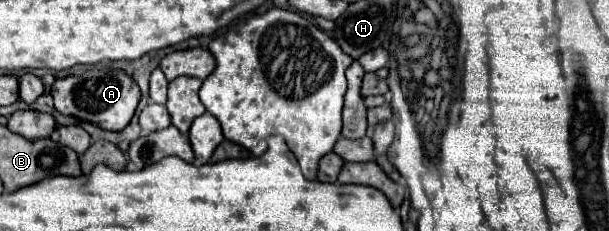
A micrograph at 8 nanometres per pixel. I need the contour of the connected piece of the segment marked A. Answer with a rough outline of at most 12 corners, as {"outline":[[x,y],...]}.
{"outline":[[115,68],[59,78],[61,114],[119,132],[141,100]]}

